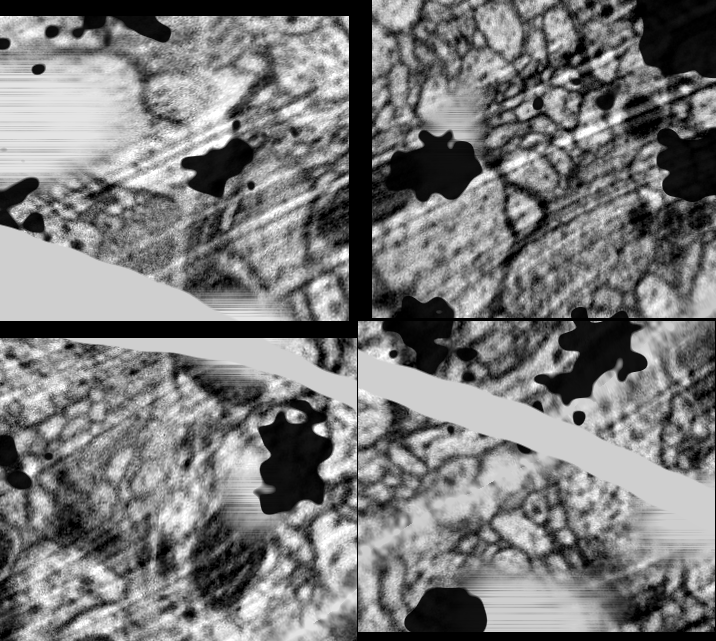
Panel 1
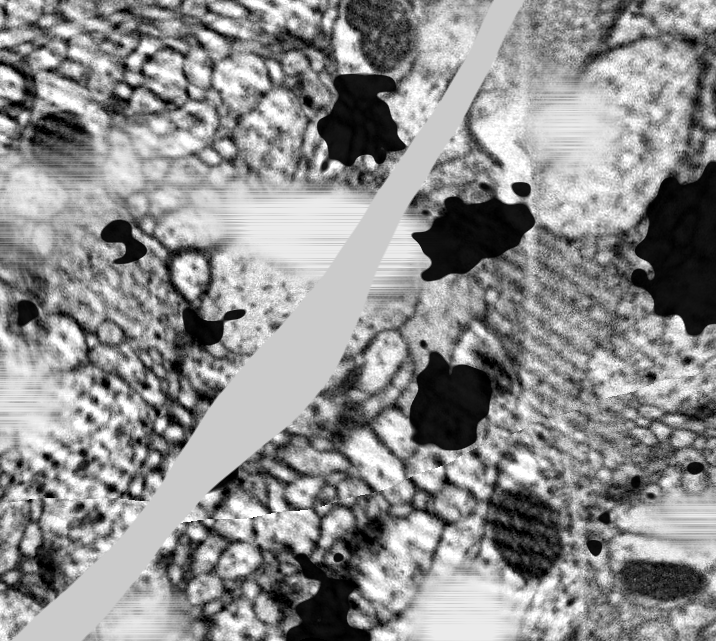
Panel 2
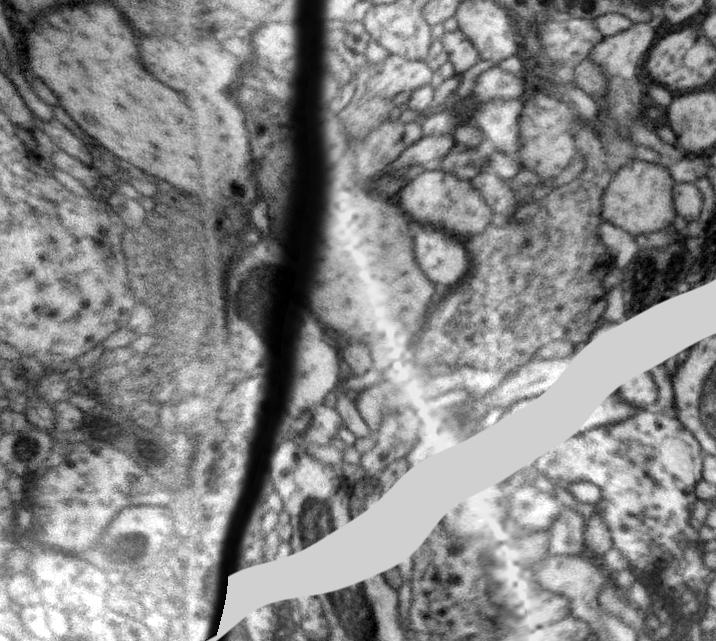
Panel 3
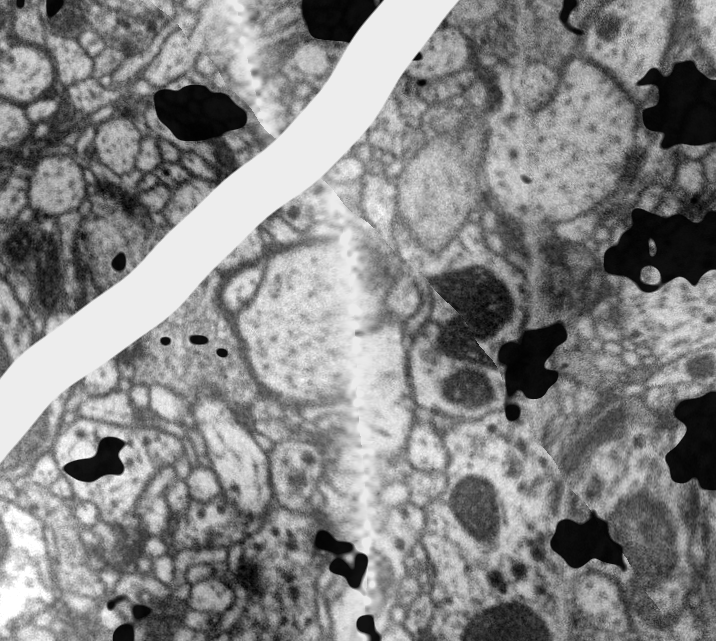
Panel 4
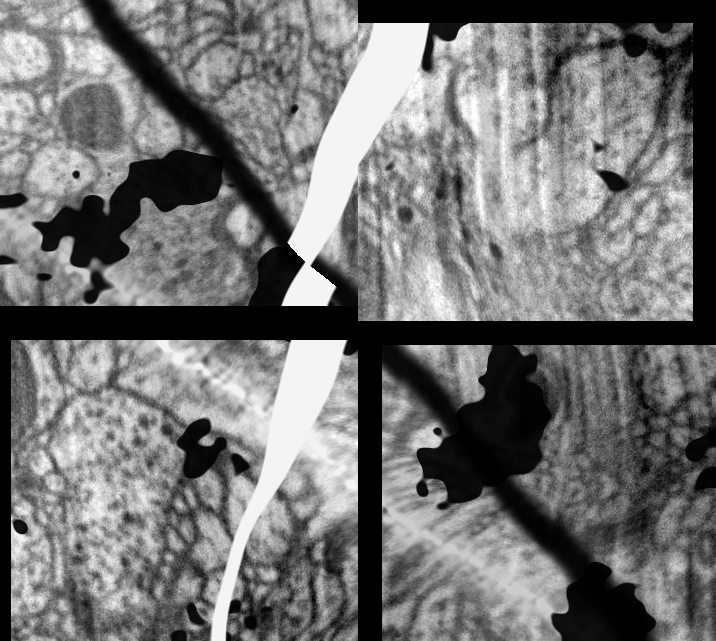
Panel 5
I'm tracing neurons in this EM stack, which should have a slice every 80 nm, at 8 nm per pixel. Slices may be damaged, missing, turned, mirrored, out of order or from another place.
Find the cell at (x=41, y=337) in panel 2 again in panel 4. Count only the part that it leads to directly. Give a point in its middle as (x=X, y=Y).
(x=102, y=376)

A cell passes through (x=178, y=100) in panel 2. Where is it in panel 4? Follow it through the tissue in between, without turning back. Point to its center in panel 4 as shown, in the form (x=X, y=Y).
(x=179, y=53)

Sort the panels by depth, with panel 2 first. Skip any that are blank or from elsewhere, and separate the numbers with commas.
2, 5, 1, 3, 4

